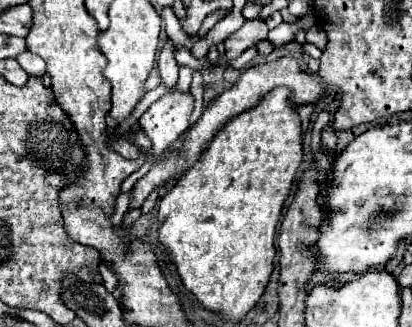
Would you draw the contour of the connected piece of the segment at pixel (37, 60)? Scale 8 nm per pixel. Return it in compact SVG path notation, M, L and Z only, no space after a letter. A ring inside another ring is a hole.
M28 50L22 52L16 60L18 60L20 66L26 70L28 76L38 76L38 78L42 78L42 76L46 74L46 64L44 64L44 60L42 60L40 56L28 52Z

